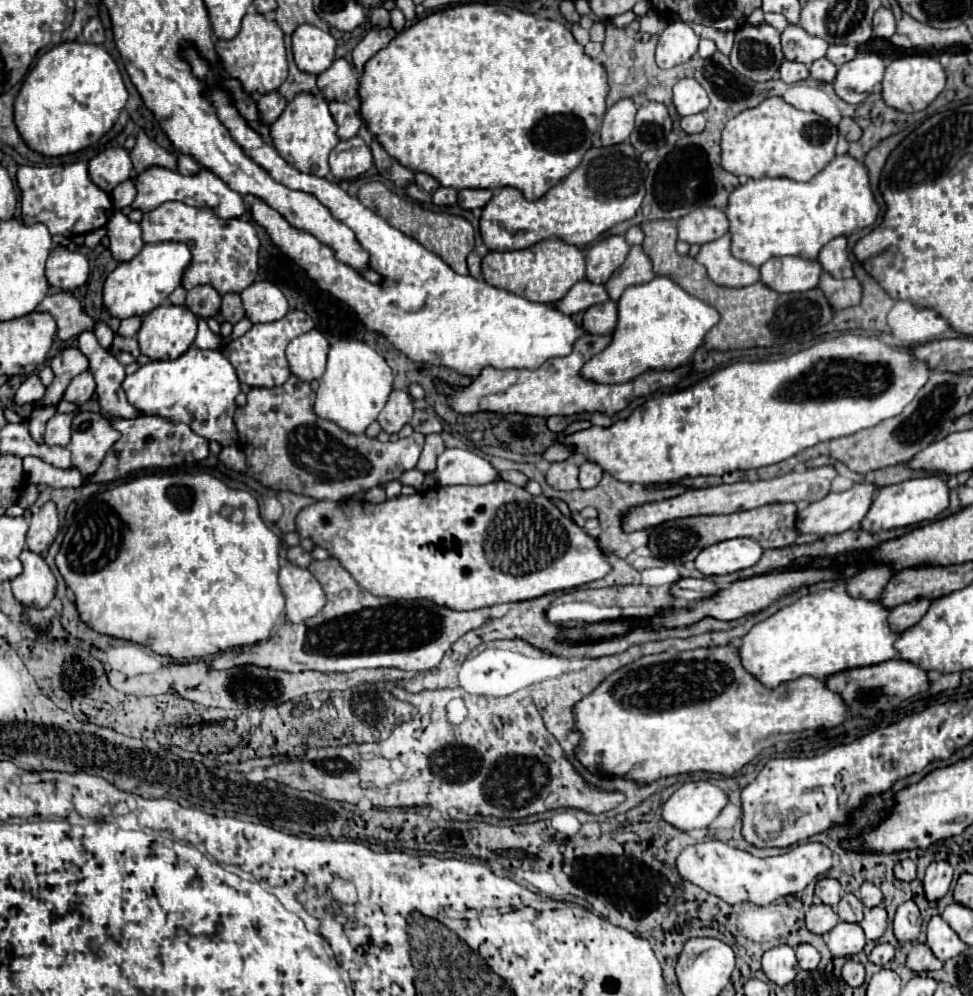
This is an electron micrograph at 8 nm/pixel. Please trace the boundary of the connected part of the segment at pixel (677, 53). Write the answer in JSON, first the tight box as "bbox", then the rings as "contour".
{"bbox":[656,22,698,68],"contour":[[[672,22],[658,38],[656,64],[660,68],[672,68],[688,62],[698,52],[698,36],[686,22]]]}

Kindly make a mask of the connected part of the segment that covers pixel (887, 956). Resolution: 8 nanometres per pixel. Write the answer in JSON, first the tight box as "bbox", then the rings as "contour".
{"bbox":[868,944,894,966],"contour":[[[876,944],[868,958],[870,958],[870,962],[874,962],[878,966],[884,966],[888,960],[892,960],[892,956],[894,956],[894,946],[892,944]]]}

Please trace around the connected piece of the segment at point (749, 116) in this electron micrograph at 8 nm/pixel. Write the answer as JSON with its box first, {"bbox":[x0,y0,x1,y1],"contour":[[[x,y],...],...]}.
{"bbox":[722,96,838,182],"contour":[[[772,96],[772,98],[762,100],[756,108],[740,112],[726,124],[726,128],[722,130],[722,168],[736,176],[744,174],[748,178],[780,176],[780,178],[790,178],[796,182],[808,182],[828,162],[834,160],[836,138],[838,138],[838,130],[826,118],[822,118],[814,112],[802,112],[802,110],[794,108],[792,104],[786,104],[784,98]]]}

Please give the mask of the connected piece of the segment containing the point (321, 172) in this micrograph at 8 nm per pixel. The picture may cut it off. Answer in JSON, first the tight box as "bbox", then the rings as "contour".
{"bbox":[270,94,338,176],"contour":[[[298,94],[292,102],[288,102],[280,118],[270,126],[270,138],[278,154],[294,168],[314,176],[326,176],[330,172],[328,154],[338,144],[338,136],[336,122],[328,112],[328,102],[322,96]]]}

